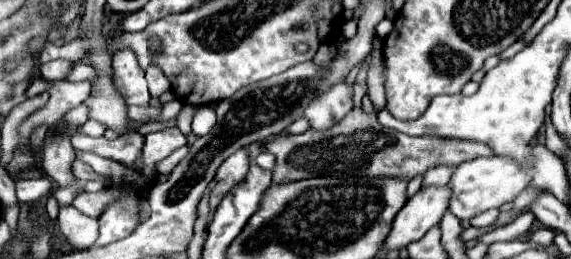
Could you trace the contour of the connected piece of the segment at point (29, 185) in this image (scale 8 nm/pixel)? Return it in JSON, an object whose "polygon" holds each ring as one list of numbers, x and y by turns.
{"polygon":[[33,178,33,180,17,180,17,198,25,204,35,204,41,198,51,194,53,182,49,178]]}

